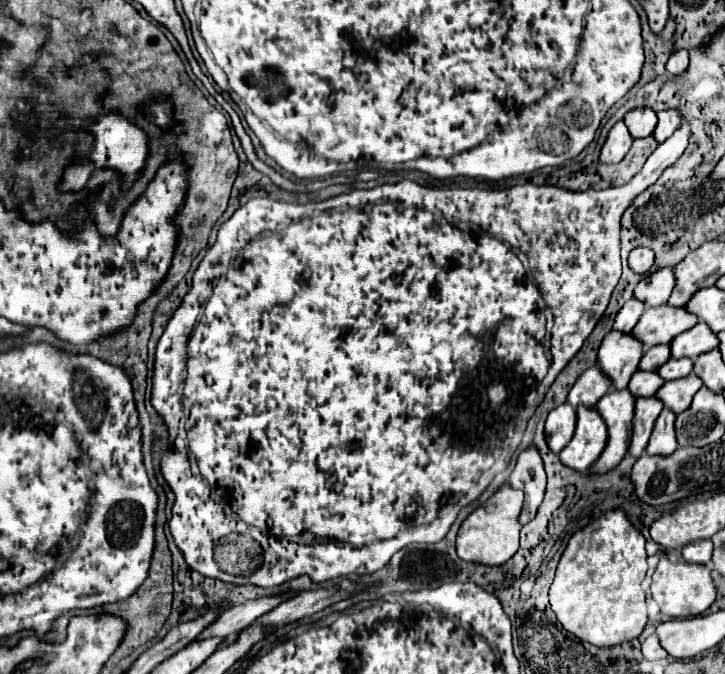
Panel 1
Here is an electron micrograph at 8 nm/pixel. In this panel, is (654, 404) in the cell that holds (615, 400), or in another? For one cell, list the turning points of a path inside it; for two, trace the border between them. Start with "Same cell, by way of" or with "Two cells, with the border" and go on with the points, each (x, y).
Two cells, with the border (627, 454), (631, 434), (633, 431), (632, 419), (635, 411), (635, 399)

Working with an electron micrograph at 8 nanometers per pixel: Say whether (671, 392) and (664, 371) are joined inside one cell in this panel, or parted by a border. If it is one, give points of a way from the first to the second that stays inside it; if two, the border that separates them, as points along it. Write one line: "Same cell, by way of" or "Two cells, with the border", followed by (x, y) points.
Two cells, with the border (665, 382), (687, 377), (692, 372)

